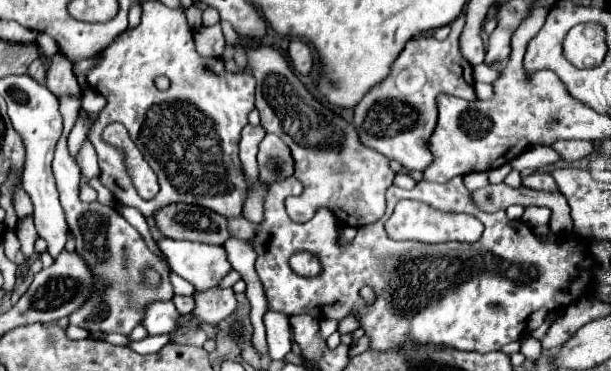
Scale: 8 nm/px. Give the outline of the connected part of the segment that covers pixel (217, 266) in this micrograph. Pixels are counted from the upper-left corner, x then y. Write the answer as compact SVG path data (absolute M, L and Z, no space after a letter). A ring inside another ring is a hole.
M161 237L157 241L157 247L171 261L171 269L179 277L189 281L195 287L195 291L217 287L219 281L231 271L223 247L193 241L173 241L167 237Z

